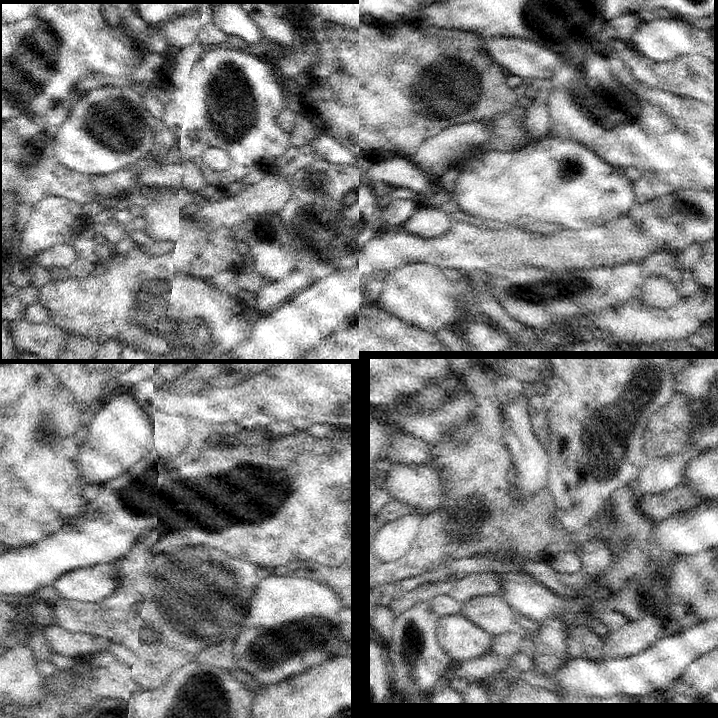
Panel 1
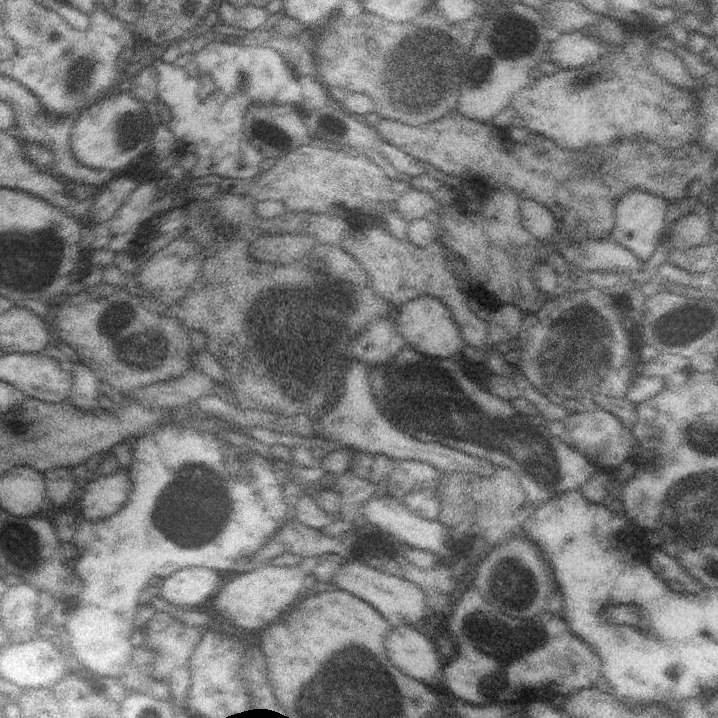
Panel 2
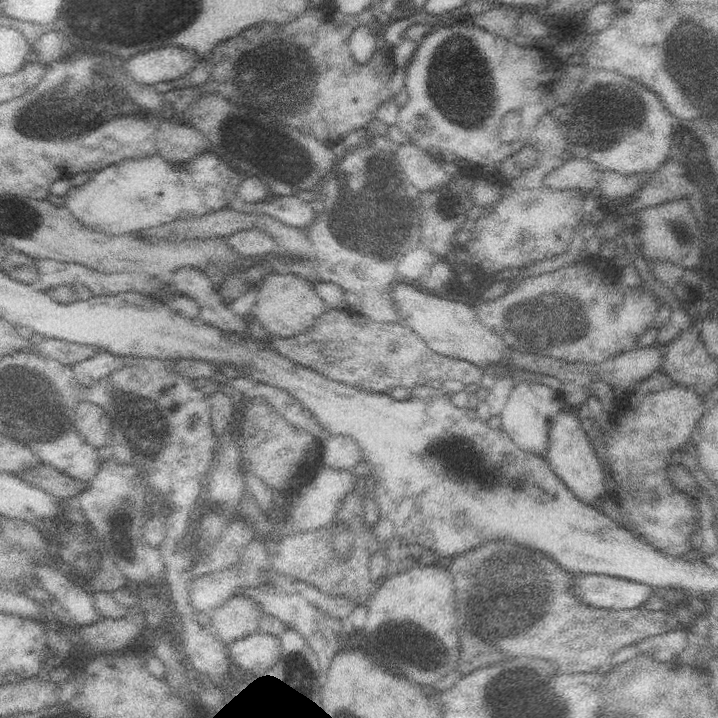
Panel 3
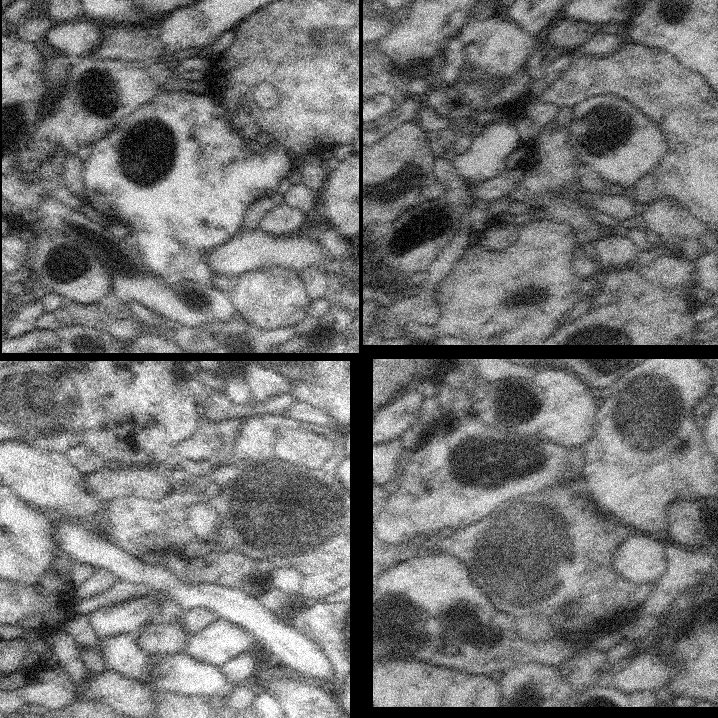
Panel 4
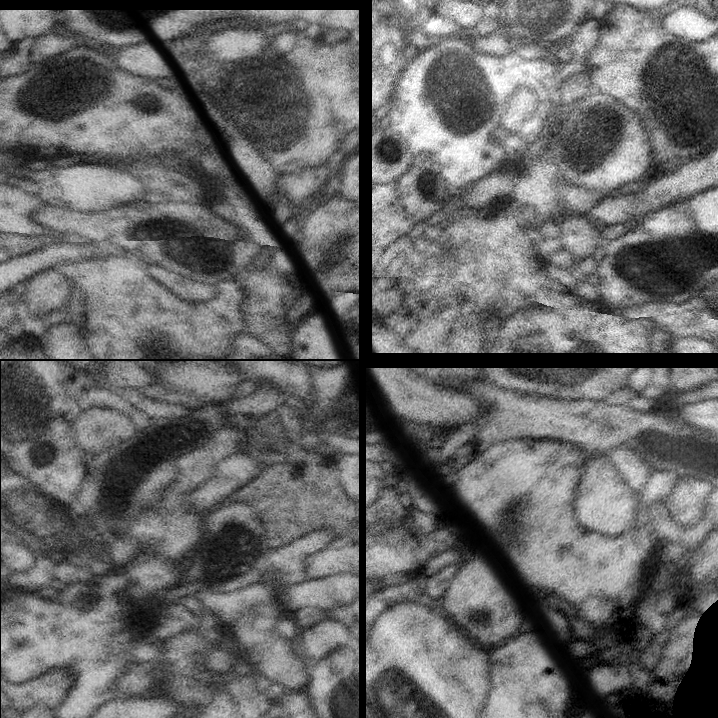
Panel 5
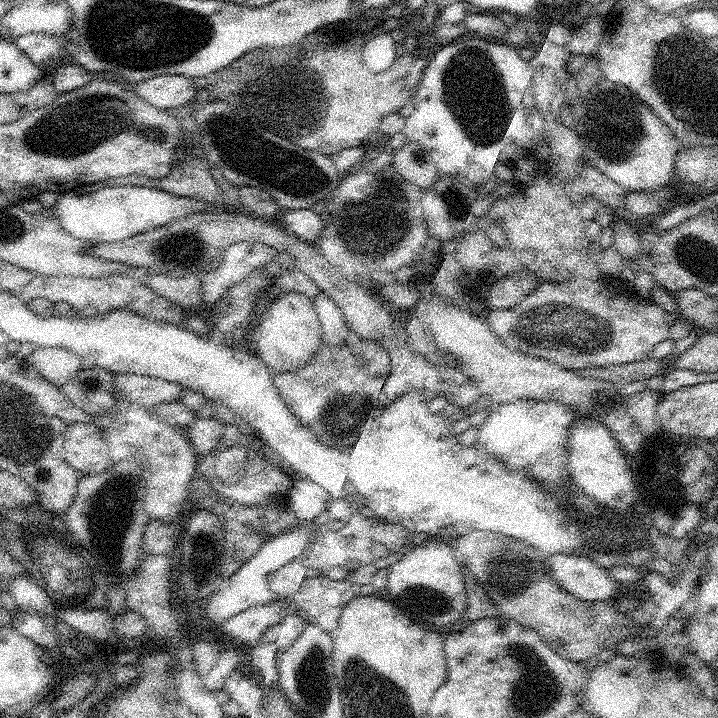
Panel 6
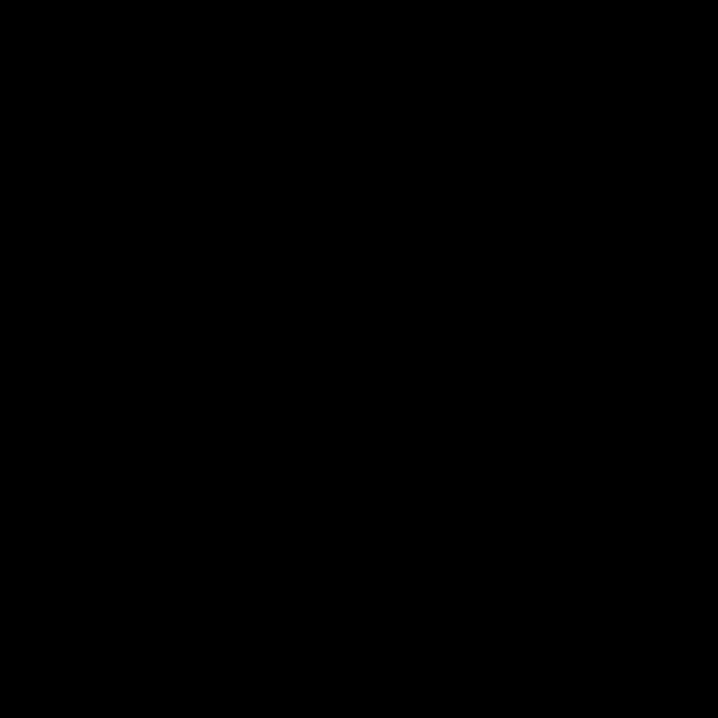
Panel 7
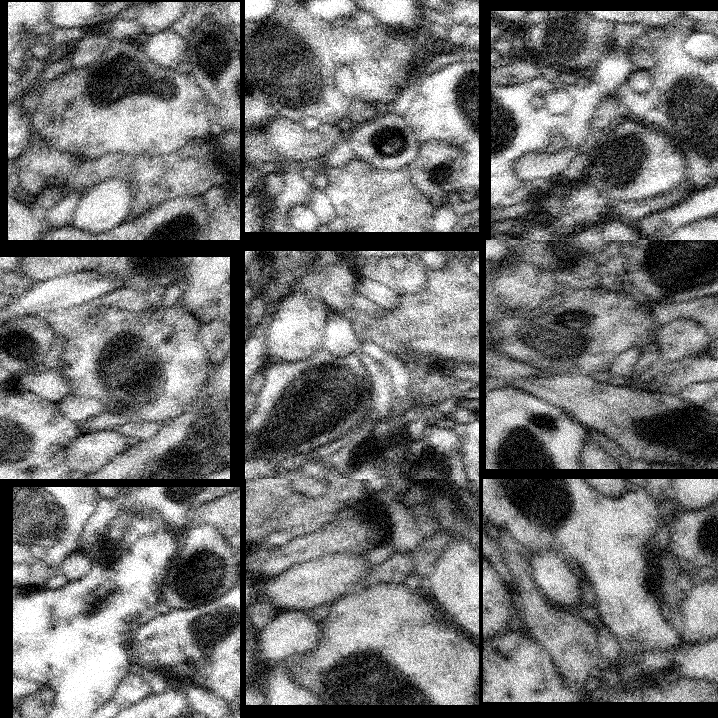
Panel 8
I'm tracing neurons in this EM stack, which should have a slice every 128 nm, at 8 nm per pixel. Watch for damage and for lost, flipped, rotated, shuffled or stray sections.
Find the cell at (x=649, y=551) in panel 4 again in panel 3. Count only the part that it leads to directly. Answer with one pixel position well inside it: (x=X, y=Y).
(x=609, y=593)

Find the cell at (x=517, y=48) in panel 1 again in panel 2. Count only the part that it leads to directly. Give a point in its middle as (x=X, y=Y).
(x=575, y=49)

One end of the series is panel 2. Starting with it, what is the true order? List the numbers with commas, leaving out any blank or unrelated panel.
2, 8, 5, 6, 3, 1, 4

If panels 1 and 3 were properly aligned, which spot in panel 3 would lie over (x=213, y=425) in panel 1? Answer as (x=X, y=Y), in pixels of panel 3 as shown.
(x=484, y=389)

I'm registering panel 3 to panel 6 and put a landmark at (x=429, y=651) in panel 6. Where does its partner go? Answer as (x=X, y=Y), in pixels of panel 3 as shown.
(x=416, y=701)

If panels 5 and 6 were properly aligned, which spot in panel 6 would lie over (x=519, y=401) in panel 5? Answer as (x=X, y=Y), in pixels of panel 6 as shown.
(x=529, y=369)

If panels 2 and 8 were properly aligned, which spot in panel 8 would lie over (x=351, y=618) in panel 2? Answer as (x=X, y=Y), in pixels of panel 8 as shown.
(x=375, y=610)

